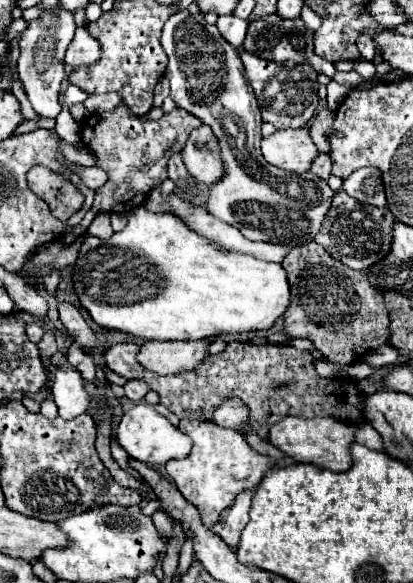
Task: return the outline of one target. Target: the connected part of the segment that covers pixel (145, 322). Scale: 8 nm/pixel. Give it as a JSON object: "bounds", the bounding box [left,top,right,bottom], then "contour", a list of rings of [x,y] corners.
{"bounds":[74,207,290,341],"contour":[[[136,207],[120,233],[114,233],[110,239],[86,237],[82,243],[92,243],[92,247],[88,253],[80,253],[74,265],[74,291],[92,319],[104,329],[158,341],[212,339],[228,333],[266,331],[290,305],[288,277],[280,263],[228,251],[192,231],[172,213],[150,213],[144,207]]]}

